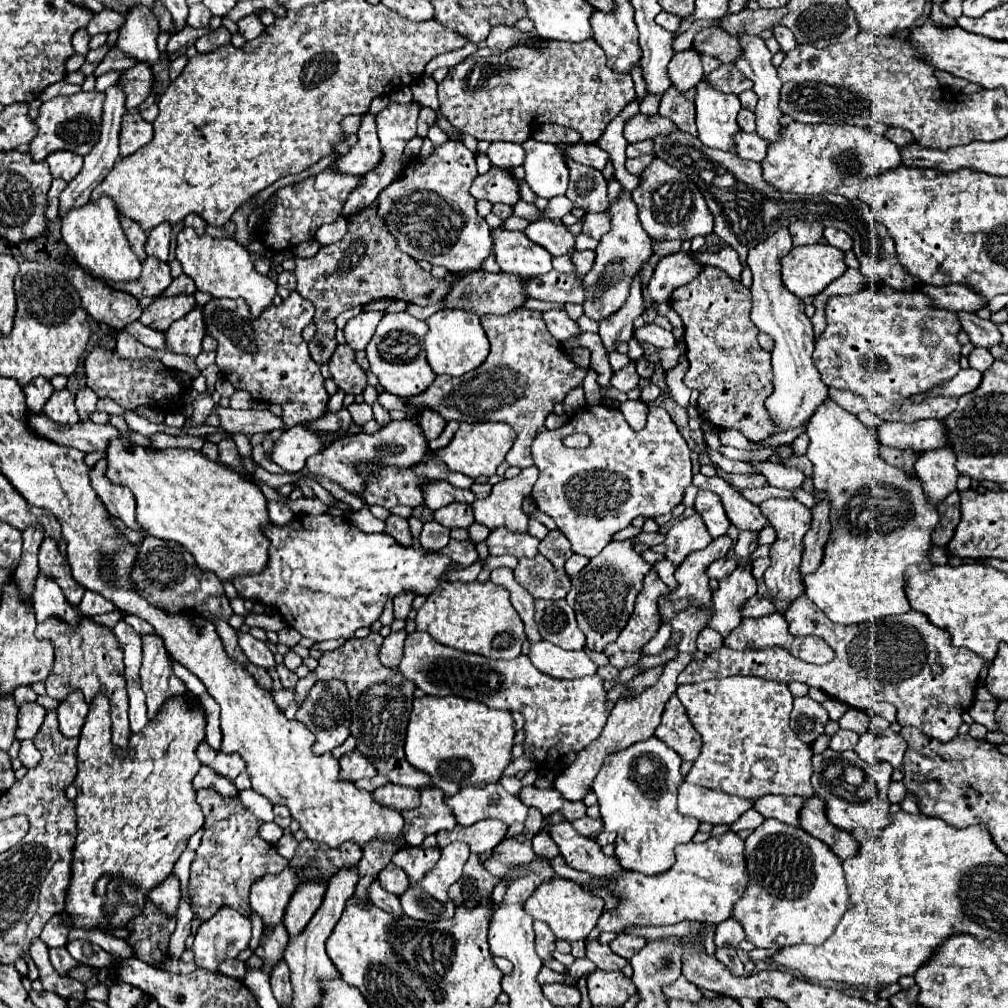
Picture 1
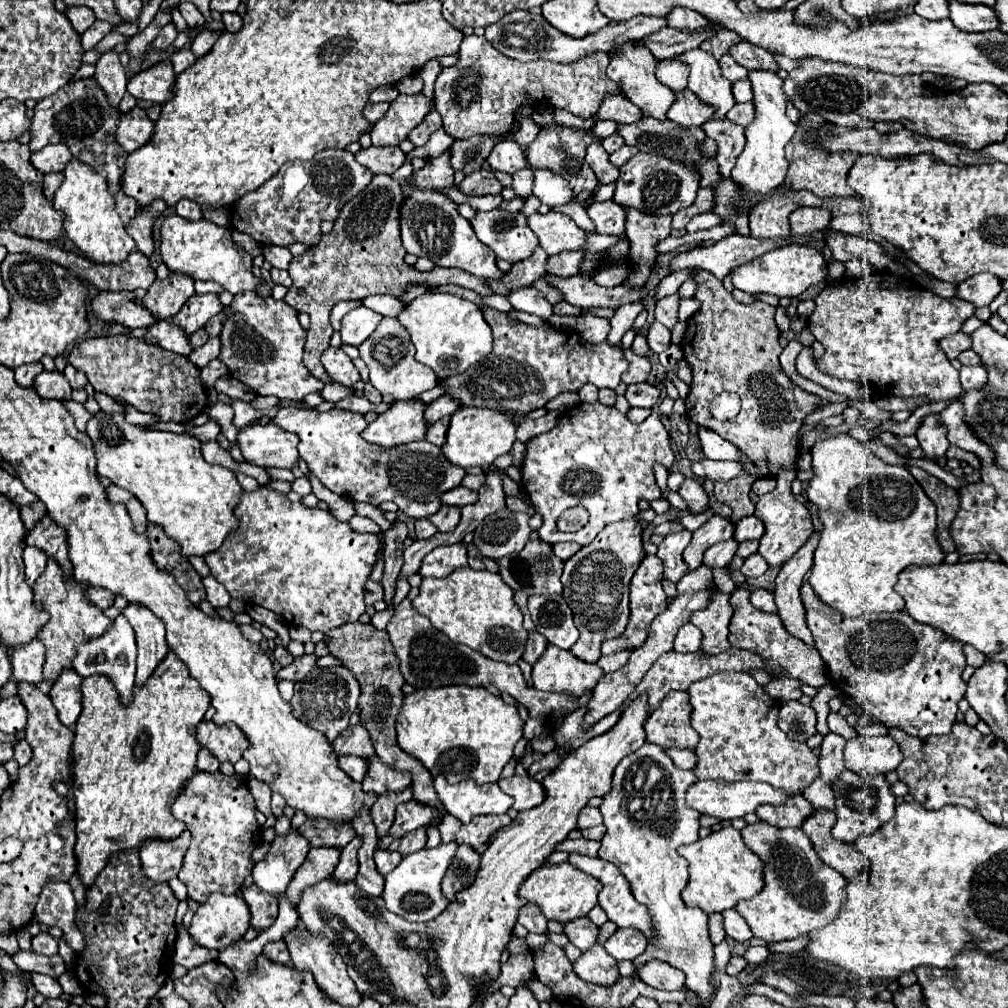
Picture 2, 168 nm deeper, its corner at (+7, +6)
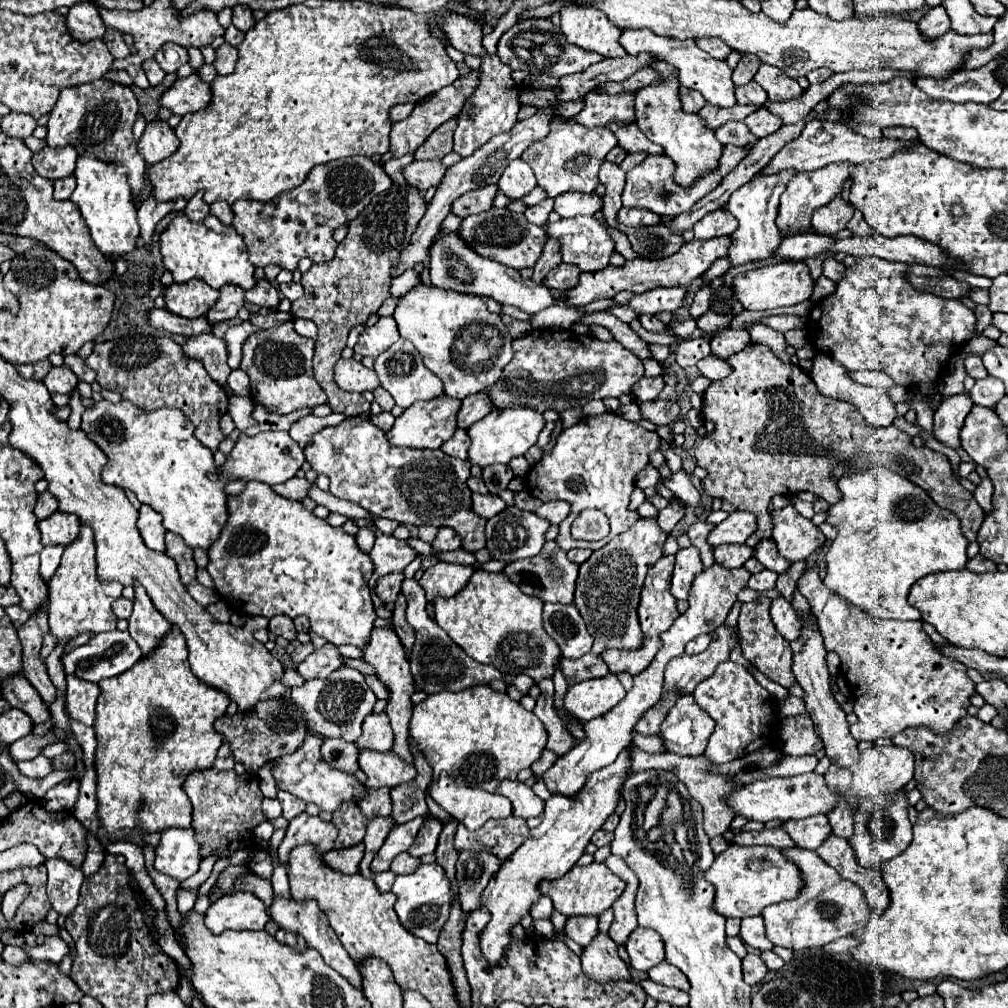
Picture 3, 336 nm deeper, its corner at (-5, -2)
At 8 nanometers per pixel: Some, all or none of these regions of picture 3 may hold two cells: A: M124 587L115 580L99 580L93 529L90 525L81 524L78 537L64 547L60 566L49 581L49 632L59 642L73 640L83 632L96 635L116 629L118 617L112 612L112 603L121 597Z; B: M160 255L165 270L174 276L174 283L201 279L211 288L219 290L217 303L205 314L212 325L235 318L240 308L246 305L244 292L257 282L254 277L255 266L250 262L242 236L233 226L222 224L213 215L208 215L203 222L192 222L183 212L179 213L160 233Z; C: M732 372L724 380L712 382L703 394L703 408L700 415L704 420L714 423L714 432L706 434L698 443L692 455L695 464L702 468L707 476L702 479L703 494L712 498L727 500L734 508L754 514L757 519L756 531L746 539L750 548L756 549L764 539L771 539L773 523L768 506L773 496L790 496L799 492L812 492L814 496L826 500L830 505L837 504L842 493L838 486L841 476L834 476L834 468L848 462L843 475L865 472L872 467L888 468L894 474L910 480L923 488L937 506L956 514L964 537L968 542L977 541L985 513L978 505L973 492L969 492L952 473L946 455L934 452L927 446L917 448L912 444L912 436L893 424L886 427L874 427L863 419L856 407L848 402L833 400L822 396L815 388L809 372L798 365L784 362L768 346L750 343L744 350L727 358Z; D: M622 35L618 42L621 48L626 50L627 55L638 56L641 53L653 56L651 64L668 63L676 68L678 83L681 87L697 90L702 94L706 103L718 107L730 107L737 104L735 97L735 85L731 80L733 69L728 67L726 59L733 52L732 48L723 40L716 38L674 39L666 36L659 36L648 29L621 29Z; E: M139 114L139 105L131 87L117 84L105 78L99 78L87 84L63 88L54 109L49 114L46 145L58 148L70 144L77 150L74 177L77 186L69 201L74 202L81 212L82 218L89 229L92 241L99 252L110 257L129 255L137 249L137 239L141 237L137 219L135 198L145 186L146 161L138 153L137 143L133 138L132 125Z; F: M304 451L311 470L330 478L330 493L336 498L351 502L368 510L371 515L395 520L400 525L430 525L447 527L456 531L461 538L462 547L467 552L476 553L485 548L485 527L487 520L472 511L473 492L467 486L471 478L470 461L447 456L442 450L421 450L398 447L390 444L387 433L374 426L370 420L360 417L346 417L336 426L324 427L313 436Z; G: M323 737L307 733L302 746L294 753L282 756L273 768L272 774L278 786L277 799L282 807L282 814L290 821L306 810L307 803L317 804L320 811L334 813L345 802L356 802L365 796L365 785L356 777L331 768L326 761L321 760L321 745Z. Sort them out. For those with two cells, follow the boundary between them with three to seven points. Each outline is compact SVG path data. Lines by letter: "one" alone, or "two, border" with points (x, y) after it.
A: one
B: two, border (218, 289), (225, 283), (232, 282), (244, 291)
C: one
D: two, border (695, 40), (707, 53), (724, 61)
E: two, border (78, 155), (90, 154), (103, 161), (120, 163), (126, 169), (127, 181), (134, 198)
F: one
G: two, border (278, 789), (289, 791), (307, 802)

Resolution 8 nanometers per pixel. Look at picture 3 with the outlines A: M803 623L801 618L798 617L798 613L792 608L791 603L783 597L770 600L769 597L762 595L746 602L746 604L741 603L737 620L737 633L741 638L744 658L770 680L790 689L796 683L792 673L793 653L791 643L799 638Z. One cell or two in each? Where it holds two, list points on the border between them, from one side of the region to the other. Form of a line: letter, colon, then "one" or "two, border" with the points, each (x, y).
A: two, border (771, 600), (768, 613), (773, 626), (785, 639), (791, 642)

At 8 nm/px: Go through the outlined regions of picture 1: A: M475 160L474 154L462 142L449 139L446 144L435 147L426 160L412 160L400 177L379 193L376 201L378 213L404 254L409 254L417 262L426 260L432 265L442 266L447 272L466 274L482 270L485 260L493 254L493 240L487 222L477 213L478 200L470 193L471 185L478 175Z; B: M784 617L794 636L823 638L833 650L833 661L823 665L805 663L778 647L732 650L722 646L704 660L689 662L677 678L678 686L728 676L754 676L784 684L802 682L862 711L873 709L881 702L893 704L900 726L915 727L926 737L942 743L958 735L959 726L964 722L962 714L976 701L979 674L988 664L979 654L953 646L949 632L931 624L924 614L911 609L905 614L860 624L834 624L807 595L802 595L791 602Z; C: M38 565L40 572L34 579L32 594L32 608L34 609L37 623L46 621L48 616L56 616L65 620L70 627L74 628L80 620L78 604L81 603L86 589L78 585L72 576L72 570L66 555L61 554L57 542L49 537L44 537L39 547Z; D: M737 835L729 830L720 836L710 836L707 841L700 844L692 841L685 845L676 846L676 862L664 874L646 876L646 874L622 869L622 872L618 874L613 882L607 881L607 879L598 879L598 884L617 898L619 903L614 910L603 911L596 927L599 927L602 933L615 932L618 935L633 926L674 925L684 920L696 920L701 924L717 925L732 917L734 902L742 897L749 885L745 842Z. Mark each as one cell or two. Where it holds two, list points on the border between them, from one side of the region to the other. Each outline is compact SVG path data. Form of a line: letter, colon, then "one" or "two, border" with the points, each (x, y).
A: one
B: one
C: two, border (40, 571), (42, 570), (52, 576), (62, 594), (76, 608)
D: one

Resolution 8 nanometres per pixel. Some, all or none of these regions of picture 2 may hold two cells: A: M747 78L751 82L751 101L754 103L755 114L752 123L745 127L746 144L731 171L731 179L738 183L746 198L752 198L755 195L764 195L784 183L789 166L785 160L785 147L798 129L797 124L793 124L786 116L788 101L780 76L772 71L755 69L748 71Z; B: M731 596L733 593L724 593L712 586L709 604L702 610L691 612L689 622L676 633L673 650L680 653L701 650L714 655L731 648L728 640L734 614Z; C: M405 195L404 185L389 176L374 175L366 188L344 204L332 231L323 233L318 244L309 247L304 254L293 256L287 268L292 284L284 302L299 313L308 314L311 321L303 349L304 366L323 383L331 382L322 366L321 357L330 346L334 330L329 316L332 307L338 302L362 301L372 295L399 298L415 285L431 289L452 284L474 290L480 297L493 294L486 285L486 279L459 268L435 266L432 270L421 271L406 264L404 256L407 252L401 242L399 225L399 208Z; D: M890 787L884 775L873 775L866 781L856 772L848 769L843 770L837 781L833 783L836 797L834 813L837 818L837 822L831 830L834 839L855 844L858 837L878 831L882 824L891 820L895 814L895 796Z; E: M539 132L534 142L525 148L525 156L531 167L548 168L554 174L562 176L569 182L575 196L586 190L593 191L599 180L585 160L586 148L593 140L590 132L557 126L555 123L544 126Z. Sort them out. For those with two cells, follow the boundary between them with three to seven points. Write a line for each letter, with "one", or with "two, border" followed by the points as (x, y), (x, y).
A: one
B: two, border (689, 622), (693, 623), (701, 632), (701, 649)
C: one
D: one
E: one

